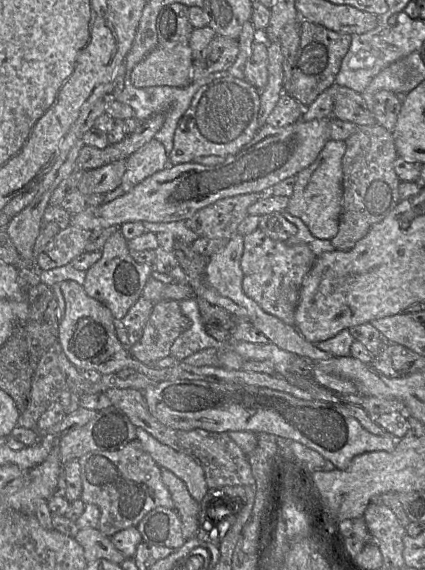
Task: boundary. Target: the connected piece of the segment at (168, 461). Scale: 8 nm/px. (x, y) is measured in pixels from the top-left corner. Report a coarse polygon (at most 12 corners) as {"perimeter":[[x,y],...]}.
{"perimeter":[[139,427],[136,436],[161,469],[182,480],[201,502],[208,490],[201,466]]}

